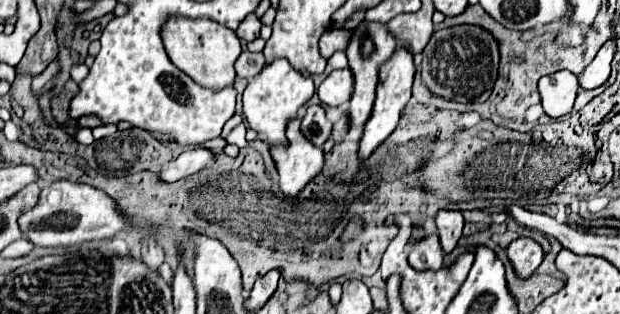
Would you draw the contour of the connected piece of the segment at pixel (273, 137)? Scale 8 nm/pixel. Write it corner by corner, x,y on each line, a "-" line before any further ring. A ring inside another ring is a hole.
275,59
273,63
265,65
263,71
253,77
243,93
243,111
249,127
257,131
269,145
285,145
285,127
289,119
297,117
297,109
307,103
315,93
313,79
295,71
287,59

